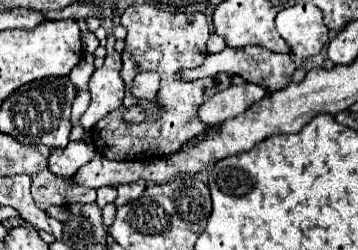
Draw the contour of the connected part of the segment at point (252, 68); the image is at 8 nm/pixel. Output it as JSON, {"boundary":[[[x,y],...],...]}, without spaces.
{"boundary":[[[246,45],[246,47],[226,47],[224,51],[220,51],[216,55],[208,55],[206,61],[198,69],[180,71],[180,77],[186,79],[186,81],[194,81],[194,79],[200,79],[200,77],[216,75],[220,71],[228,71],[228,73],[244,77],[244,81],[248,81],[248,83],[256,83],[256,85],[264,87],[268,93],[274,93],[274,91],[286,87],[292,81],[294,69],[296,69],[296,65],[294,65],[290,55],[280,55],[280,53],[274,53],[274,51],[266,51],[258,45]]]}

